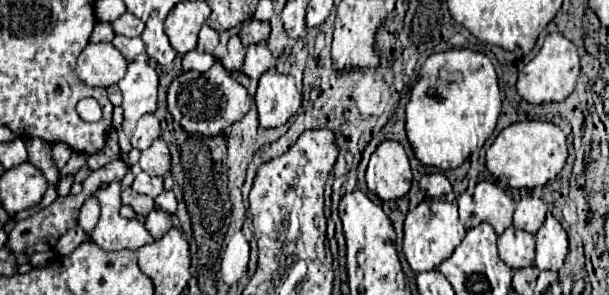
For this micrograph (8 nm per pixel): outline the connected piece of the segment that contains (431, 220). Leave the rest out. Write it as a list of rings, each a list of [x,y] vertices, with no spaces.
[[[423,201],[413,211],[407,213],[405,219],[405,239],[403,239],[403,253],[407,257],[409,267],[415,273],[433,271],[437,269],[445,259],[453,255],[453,251],[459,247],[459,243],[465,237],[465,227],[459,221],[457,205],[447,201]]]

